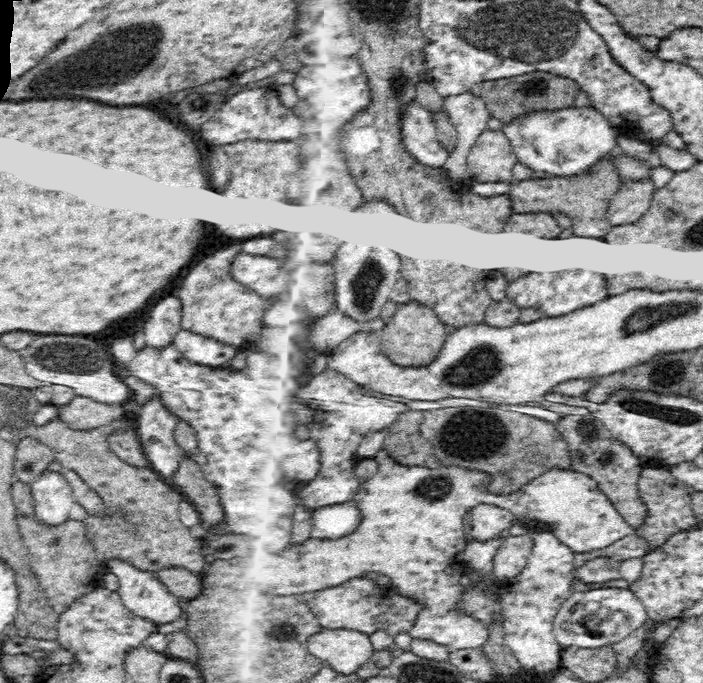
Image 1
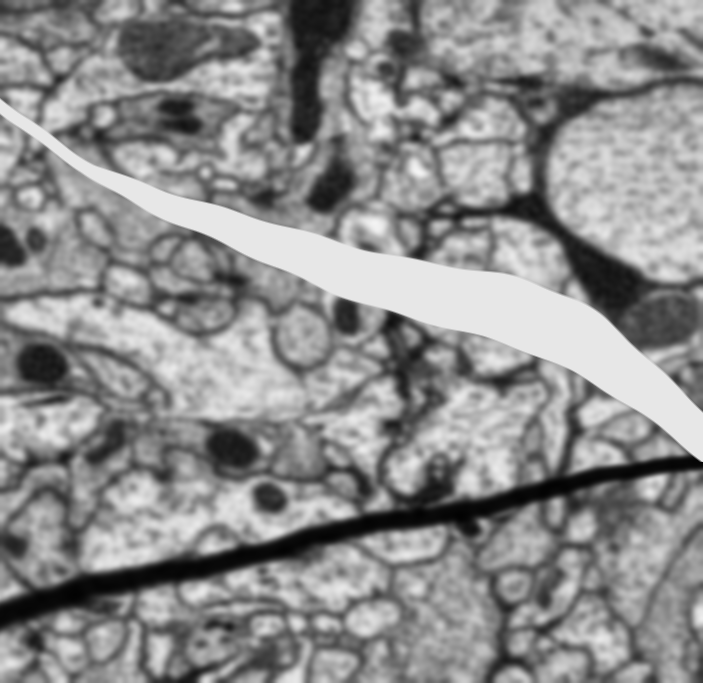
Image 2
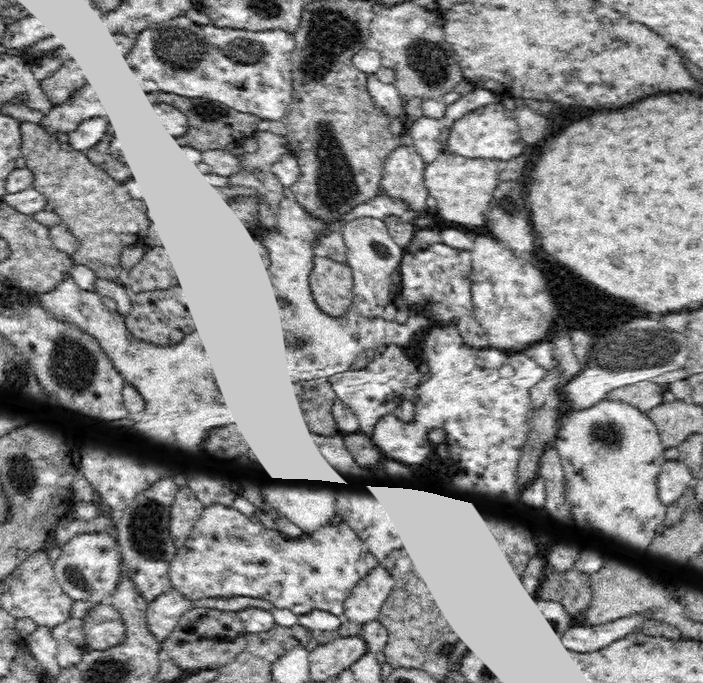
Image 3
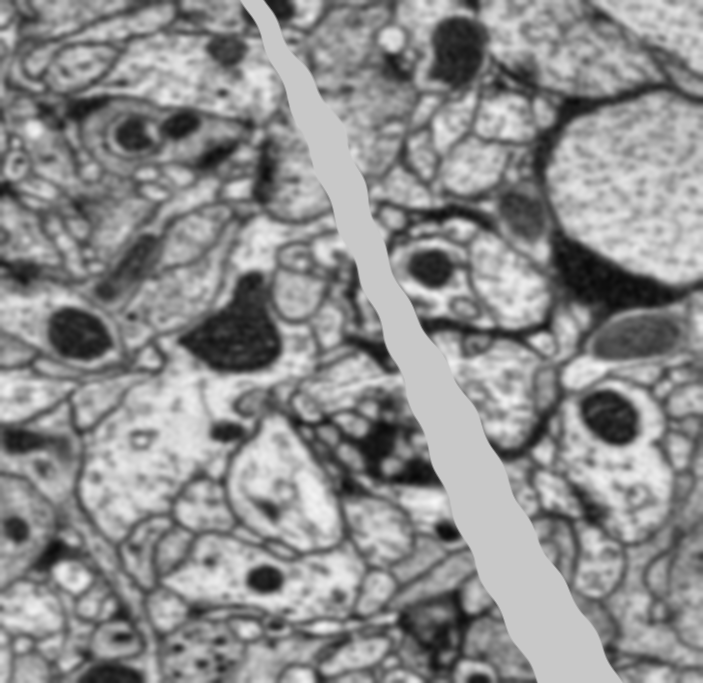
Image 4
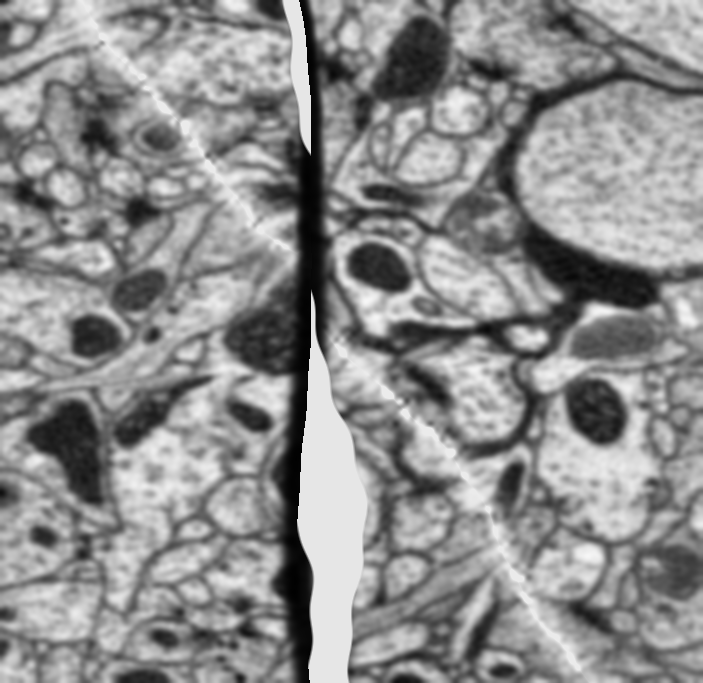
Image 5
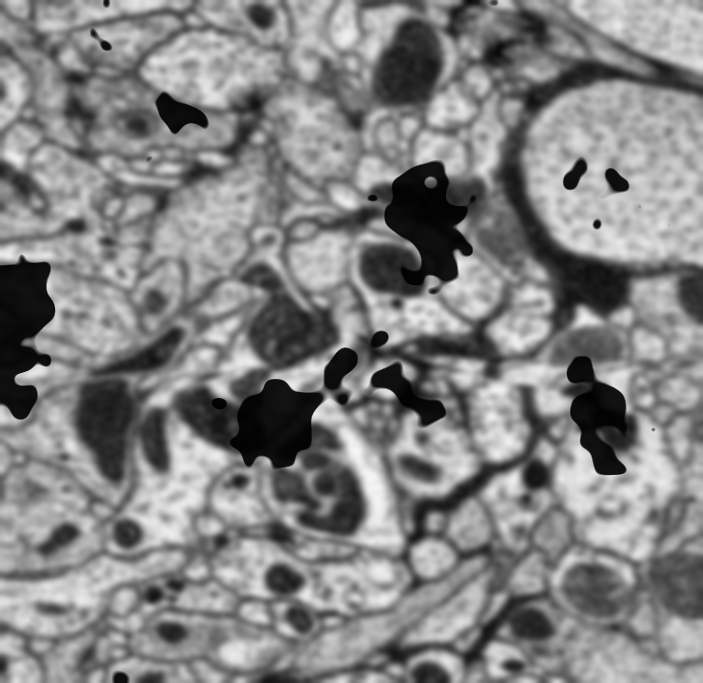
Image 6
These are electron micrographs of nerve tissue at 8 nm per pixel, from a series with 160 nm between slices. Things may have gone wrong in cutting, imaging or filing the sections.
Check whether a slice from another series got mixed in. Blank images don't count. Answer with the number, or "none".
none

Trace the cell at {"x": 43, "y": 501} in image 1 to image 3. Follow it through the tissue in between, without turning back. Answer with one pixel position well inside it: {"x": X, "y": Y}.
{"x": 675, "y": 478}

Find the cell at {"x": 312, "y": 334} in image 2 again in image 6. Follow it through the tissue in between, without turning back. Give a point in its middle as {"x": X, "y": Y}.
{"x": 320, "y": 264}

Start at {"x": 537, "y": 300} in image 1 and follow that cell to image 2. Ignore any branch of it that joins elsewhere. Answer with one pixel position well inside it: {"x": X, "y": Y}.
{"x": 131, "y": 286}

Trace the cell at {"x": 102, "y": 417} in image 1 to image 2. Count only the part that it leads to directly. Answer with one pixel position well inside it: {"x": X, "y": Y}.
{"x": 628, "y": 429}

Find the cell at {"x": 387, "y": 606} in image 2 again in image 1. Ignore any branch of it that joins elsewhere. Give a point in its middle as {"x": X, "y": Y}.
{"x": 344, "y": 651}

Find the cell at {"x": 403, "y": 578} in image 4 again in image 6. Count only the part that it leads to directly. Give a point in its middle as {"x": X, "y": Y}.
{"x": 470, "y": 528}

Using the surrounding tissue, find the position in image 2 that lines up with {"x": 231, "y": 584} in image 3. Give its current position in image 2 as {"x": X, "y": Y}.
{"x": 235, "y": 589}

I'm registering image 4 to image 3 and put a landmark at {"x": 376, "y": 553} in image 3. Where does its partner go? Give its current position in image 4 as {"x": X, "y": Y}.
{"x": 371, "y": 571}

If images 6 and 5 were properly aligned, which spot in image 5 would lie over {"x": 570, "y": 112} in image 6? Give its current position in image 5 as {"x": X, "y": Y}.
{"x": 578, "y": 108}

